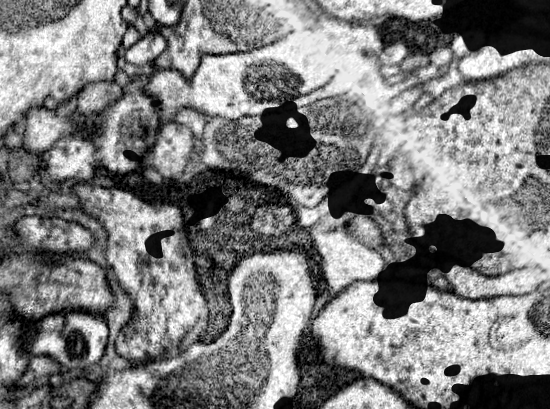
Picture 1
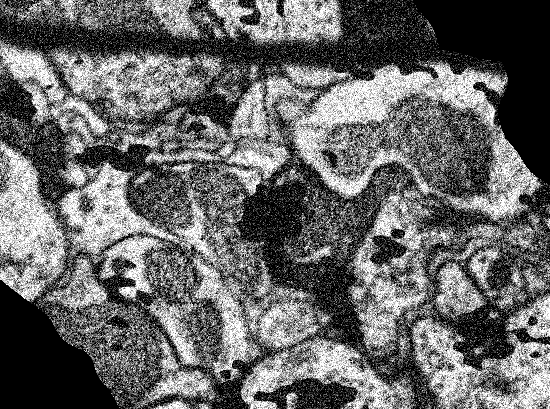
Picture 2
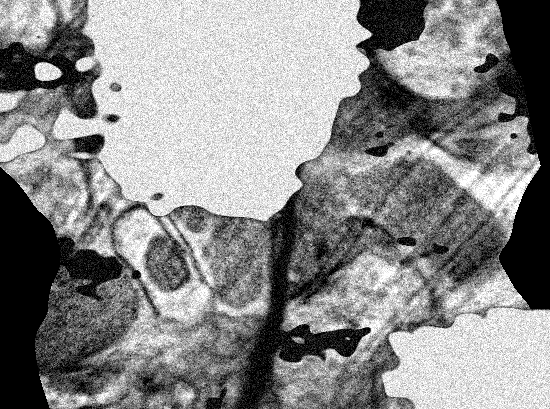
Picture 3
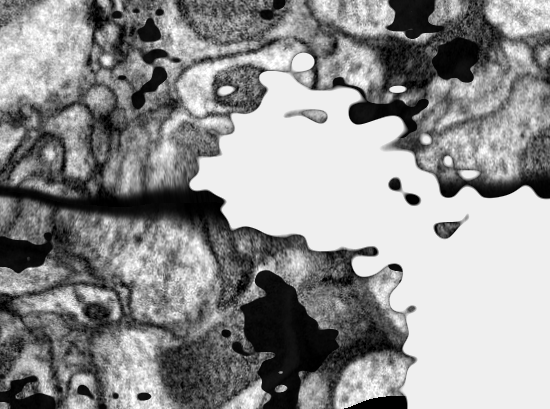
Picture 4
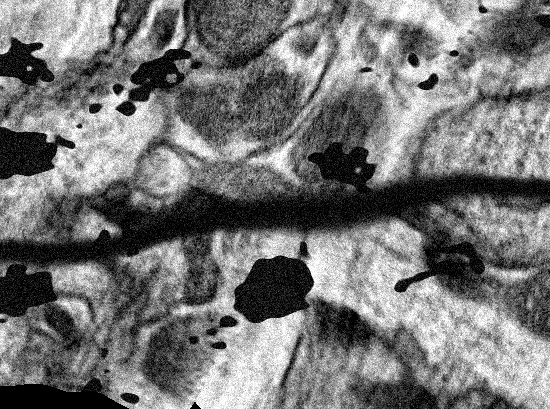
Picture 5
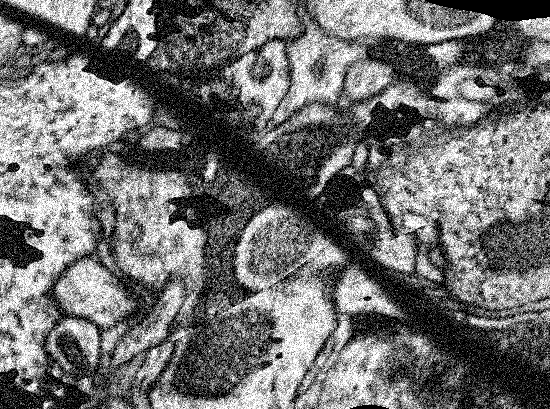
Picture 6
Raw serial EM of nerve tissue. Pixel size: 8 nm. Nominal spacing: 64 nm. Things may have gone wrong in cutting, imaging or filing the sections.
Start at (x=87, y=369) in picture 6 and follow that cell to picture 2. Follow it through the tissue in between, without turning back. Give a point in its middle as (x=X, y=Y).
(x=500, y=280)

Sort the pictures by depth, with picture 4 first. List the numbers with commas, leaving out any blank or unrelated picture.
4, 3, 1, 2, 5, 6

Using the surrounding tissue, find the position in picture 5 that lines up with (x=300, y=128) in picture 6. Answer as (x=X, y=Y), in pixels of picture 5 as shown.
(x=346, y=96)

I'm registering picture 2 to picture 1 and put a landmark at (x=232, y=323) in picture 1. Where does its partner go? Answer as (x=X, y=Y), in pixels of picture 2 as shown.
(x=388, y=162)

